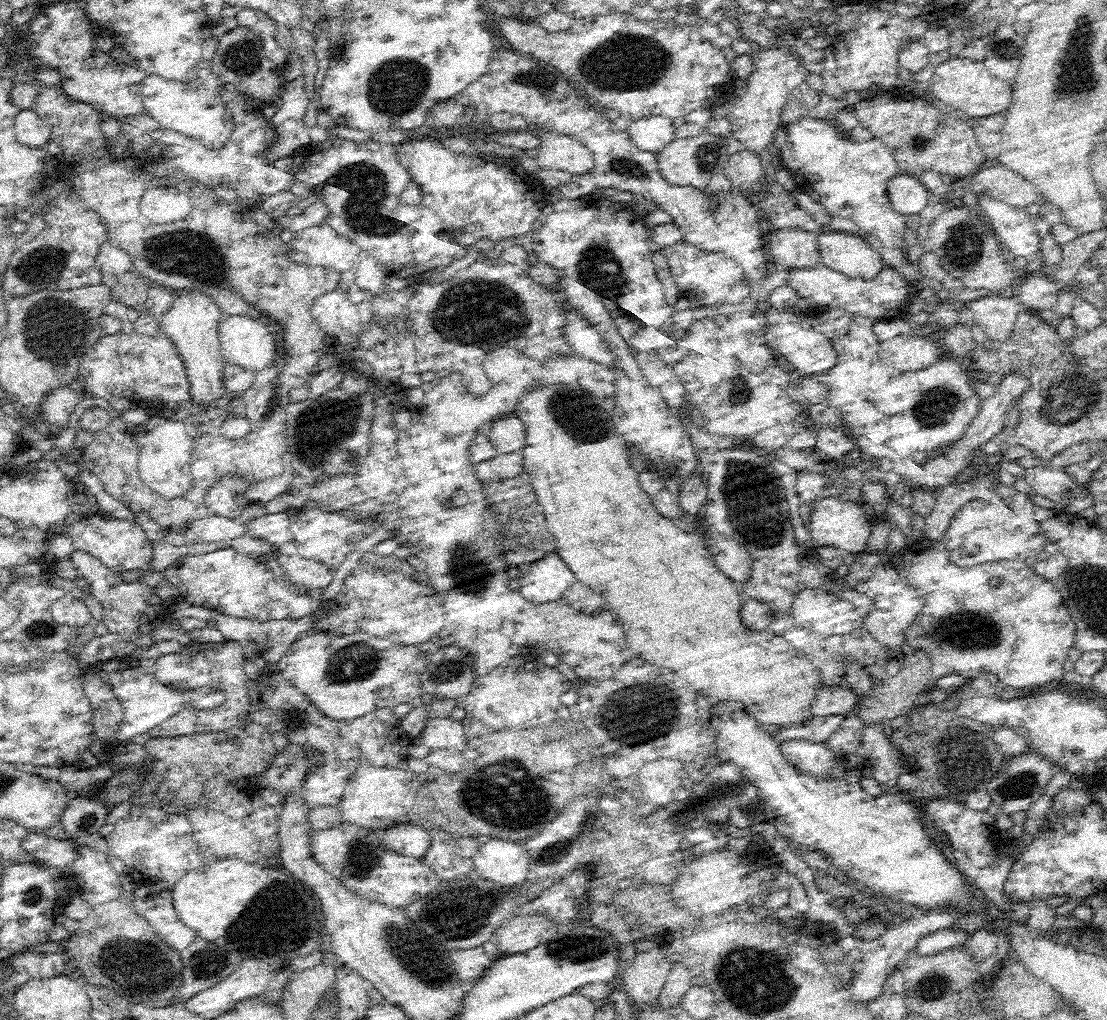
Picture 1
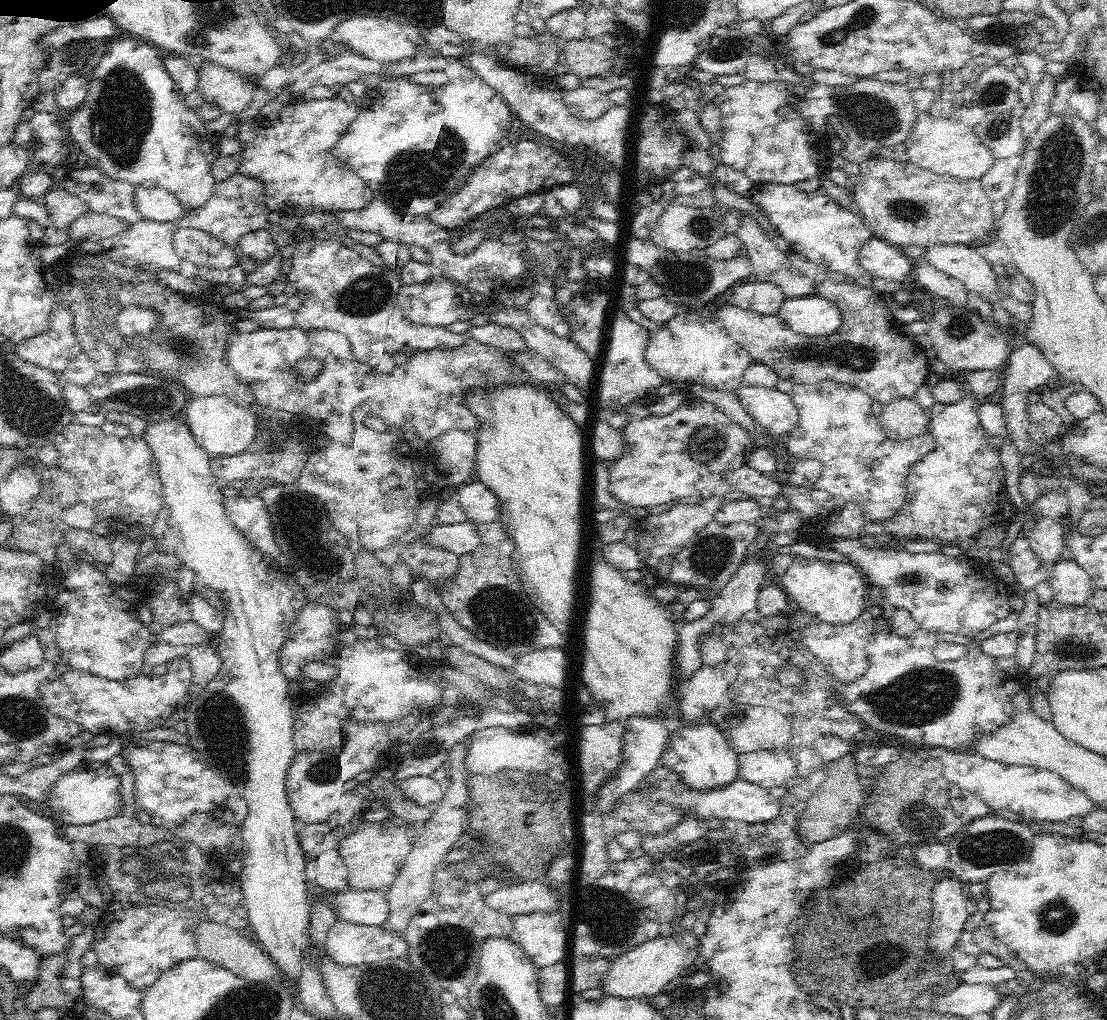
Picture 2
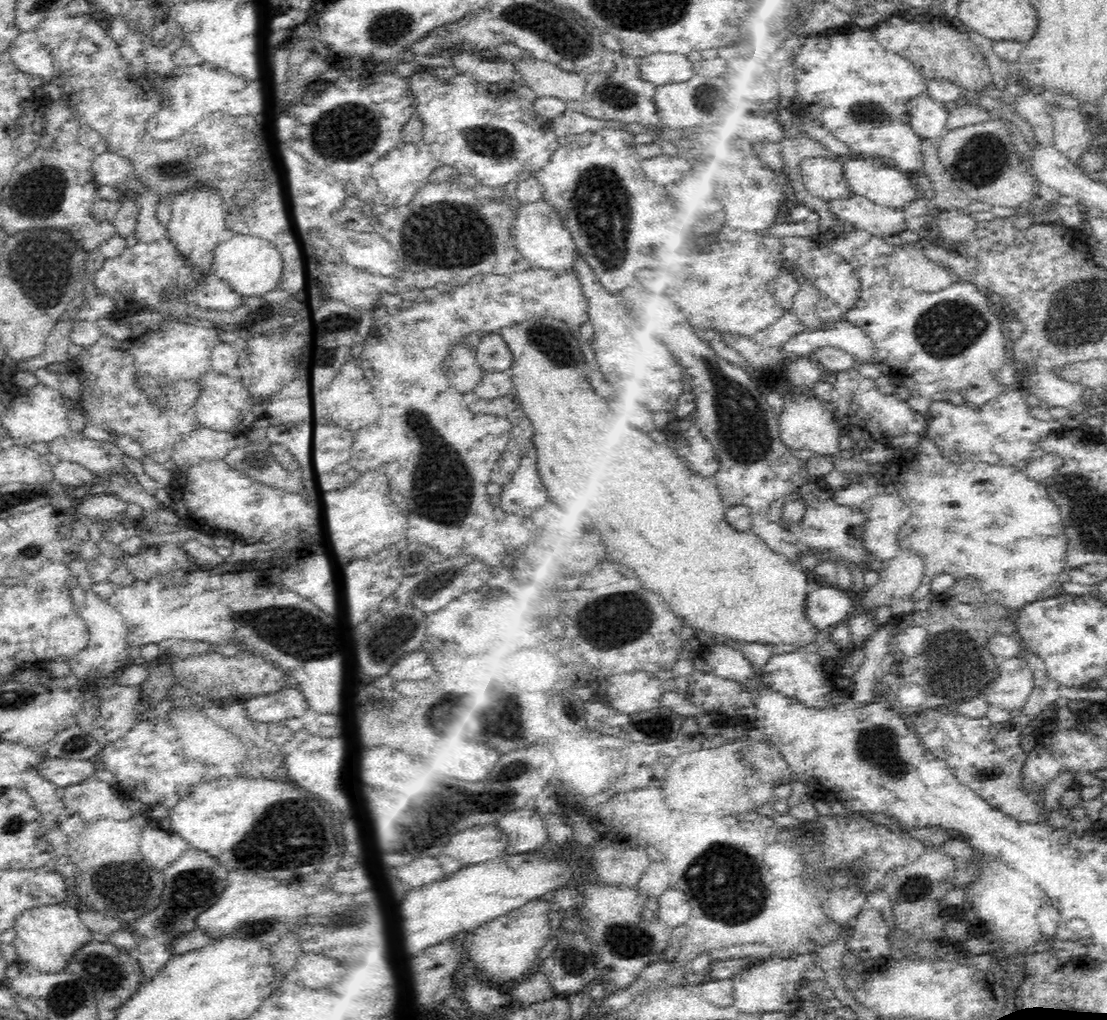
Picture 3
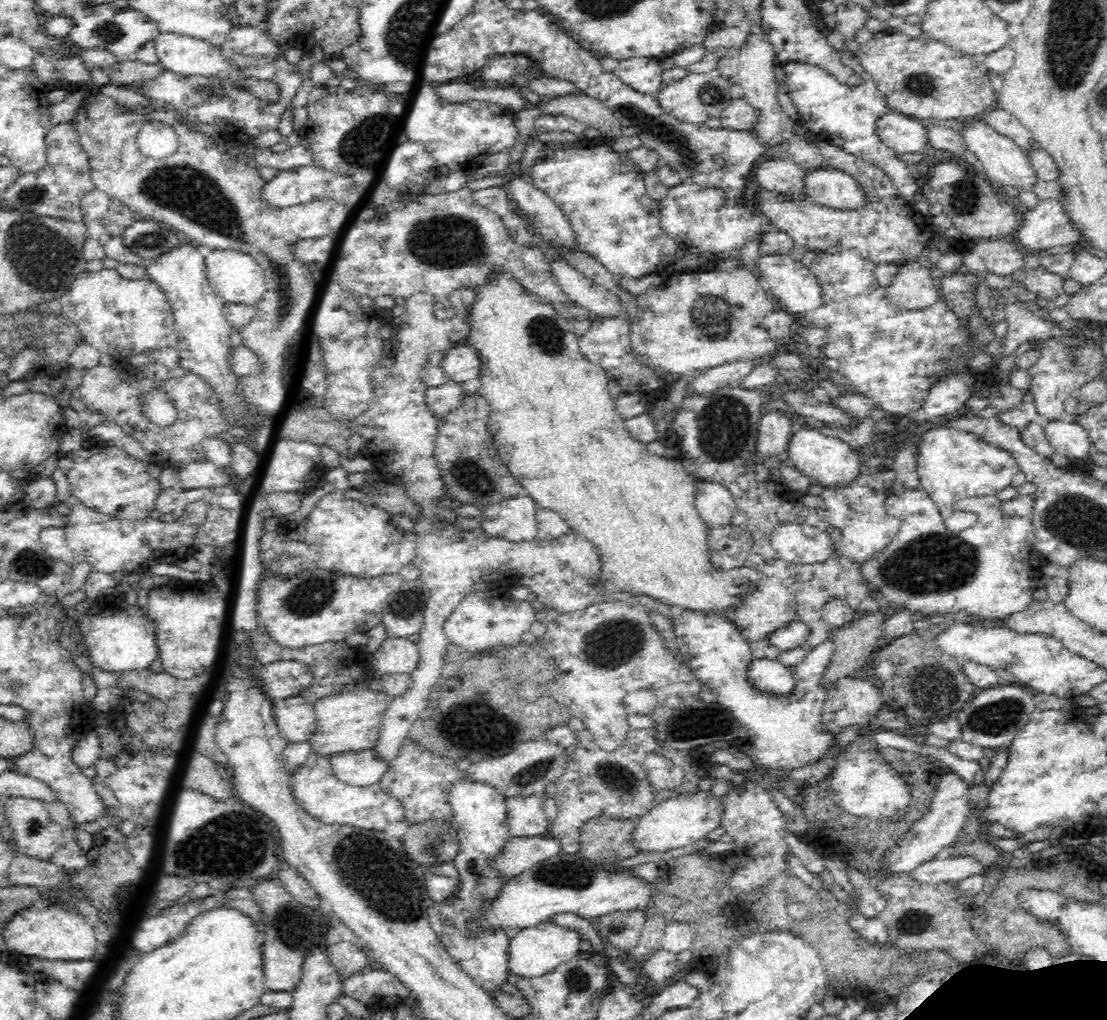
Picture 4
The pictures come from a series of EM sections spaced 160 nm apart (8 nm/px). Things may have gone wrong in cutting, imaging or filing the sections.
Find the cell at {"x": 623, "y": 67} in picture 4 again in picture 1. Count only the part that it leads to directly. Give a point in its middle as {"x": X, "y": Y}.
{"x": 653, "y": 134}

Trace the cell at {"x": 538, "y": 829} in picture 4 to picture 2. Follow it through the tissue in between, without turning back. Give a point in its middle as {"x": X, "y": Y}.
{"x": 542, "y": 935}

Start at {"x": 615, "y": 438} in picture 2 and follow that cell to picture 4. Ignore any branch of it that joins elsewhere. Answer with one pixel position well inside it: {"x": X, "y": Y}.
{"x": 577, "y": 288}

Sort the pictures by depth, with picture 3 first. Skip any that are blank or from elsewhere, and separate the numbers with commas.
3, 1, 4, 2

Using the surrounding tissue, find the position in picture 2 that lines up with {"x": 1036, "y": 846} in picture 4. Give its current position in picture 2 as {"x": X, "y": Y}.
{"x": 1035, "y": 975}

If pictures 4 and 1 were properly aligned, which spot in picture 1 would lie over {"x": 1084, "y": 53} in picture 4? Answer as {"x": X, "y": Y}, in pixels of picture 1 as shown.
{"x": 1080, "y": 112}

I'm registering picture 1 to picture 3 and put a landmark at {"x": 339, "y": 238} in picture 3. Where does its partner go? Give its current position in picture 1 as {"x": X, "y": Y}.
{"x": 372, "y": 314}

